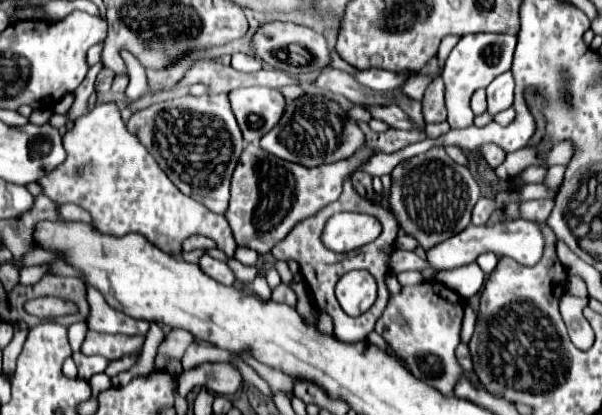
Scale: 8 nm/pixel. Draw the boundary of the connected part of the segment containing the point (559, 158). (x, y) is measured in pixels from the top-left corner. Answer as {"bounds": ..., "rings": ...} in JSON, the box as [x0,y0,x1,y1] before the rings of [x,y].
{"bounds":[548,139,574,167],"rings":[[[566,139],[566,141],[560,141],[558,145],[554,145],[554,149],[548,153],[548,167],[550,165],[566,165],[574,155],[574,145]]]}

